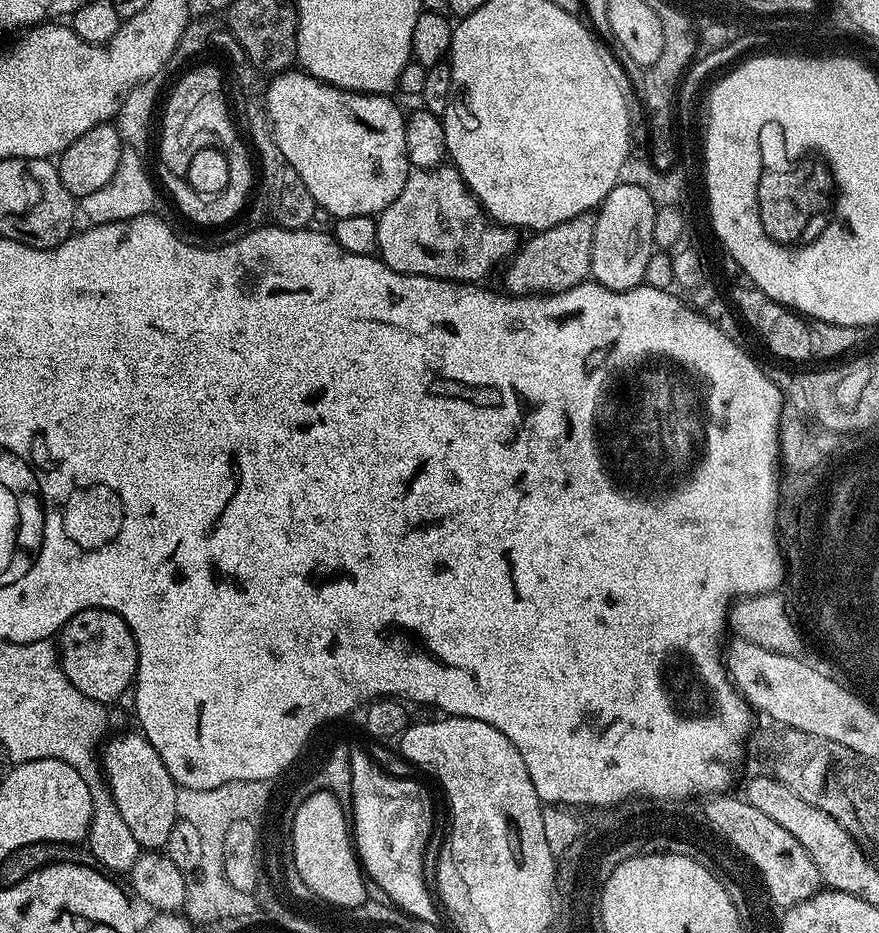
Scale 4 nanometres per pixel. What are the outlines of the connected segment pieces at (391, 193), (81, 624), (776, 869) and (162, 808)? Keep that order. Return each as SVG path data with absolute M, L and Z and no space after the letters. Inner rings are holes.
M303 70L277 72L267 81L267 92L264 94L265 106L268 111L273 140L276 143L277 150L281 152L283 163L289 168L298 170L298 178L302 178L302 182L306 182L306 190L310 190L317 209L324 211L325 208L332 215L332 218L341 216L376 216L383 212L386 206L390 206L390 202L394 202L394 198L398 198L398 194L402 194L402 186L406 186L410 171L408 155L406 154L406 130L404 129L406 116L403 111L400 113L399 106L391 100L392 98L388 94L375 96L369 92L342 90L338 86L330 86L326 82L314 78L309 72Z
M87 608L81 612L73 612L58 633L58 651L66 678L79 692L86 694L86 698L94 698L99 704L108 706L111 705L111 700L118 699L127 688L129 691L133 687L138 666L136 639L123 618L110 610Z
M713 794L703 801L706 810L706 818L714 822L714 826L726 838L755 860L759 868L763 869L764 876L767 876L769 888L773 896L784 904L792 903L792 900L799 900L802 896L815 895L821 891L822 881L818 866L814 866L814 858L802 850L802 842L789 834L785 828L778 826L762 810L750 806L739 795Z
M136 730L124 732L107 744L108 741L102 748L102 771L118 806L118 814L122 814L130 834L138 838L141 849L163 849L177 821L175 796L178 786L174 778L170 778L166 762L158 758L158 750L154 750L148 739Z

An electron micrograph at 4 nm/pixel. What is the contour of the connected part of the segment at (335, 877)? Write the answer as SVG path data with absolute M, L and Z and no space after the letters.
M309 791L293 818L293 858L298 874L320 899L335 908L348 909L367 901L366 877L354 847L350 820L338 798L329 792Z

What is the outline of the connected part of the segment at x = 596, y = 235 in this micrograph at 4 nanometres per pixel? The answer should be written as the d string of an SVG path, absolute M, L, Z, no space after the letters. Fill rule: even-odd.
M617 183L594 216L590 276L612 292L625 292L644 283L647 262L654 253L654 222L658 207L640 184Z

